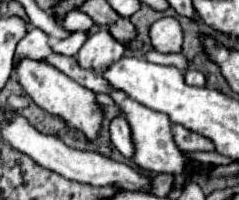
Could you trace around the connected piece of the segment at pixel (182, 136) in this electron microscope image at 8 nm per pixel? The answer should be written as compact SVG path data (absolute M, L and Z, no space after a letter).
M182 125L172 127L174 141L182 151L214 151L214 143L208 137L202 137Z

